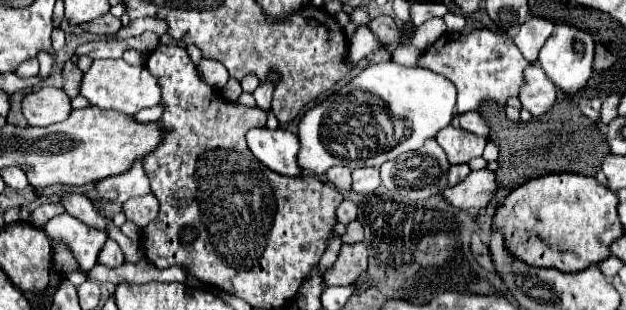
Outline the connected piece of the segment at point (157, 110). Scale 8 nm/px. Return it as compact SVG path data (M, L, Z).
M157 105L152 108L146 108L138 112L134 117L139 122L157 121L162 116L164 108Z

